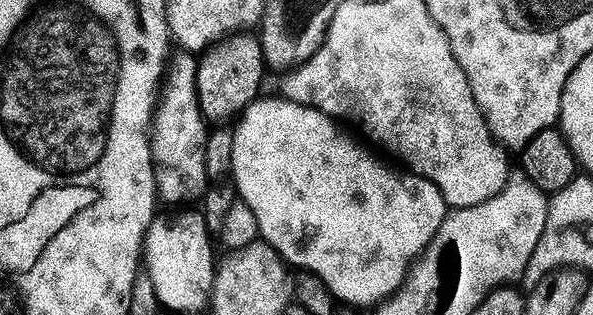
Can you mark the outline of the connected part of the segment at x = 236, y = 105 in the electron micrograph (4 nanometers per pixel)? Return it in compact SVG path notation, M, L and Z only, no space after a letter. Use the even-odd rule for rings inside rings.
M252 32L232 33L216 45L210 45L200 54L195 71L195 91L201 116L209 123L229 123L229 120L240 118L245 108L258 100L260 93L257 92L261 89L265 73L267 66L261 42Z

